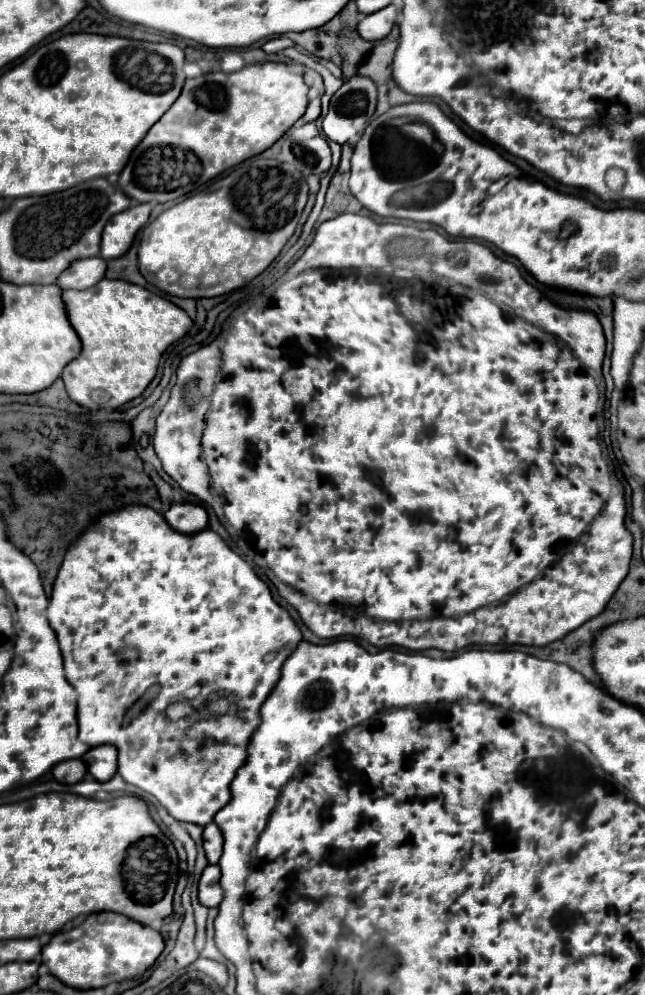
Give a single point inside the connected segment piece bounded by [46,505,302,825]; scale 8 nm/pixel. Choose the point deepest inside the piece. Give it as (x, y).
(191, 612)

